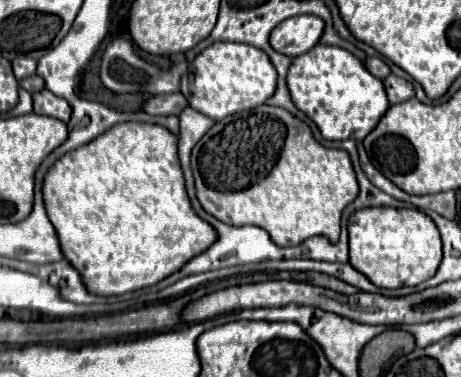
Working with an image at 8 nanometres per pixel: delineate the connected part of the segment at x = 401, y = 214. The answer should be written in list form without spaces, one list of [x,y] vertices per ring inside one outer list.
[[[358,209],[348,219],[348,237],[352,267],[382,289],[398,289],[404,285],[416,287],[422,281],[434,277],[440,265],[442,241],[438,229],[434,221],[418,209]]]

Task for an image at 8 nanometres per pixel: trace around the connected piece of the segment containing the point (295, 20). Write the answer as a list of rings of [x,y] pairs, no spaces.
[[[300,15],[282,21],[276,31],[270,33],[270,45],[282,55],[298,57],[318,45],[324,31],[324,21],[314,15]]]

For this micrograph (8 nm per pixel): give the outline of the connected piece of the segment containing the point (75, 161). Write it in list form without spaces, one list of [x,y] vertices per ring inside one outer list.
[[[120,123],[90,141],[90,145],[64,153],[48,169],[42,187],[48,219],[58,233],[66,261],[74,265],[90,293],[122,295],[154,285],[216,241],[216,231],[190,207],[176,143],[176,135],[160,125]]]

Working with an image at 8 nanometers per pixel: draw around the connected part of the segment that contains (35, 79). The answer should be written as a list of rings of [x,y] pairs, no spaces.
[[[32,75],[32,77],[24,77],[24,81],[20,81],[20,87],[30,91],[30,93],[36,93],[36,91],[42,91],[44,89],[44,79],[38,77],[38,75]]]

